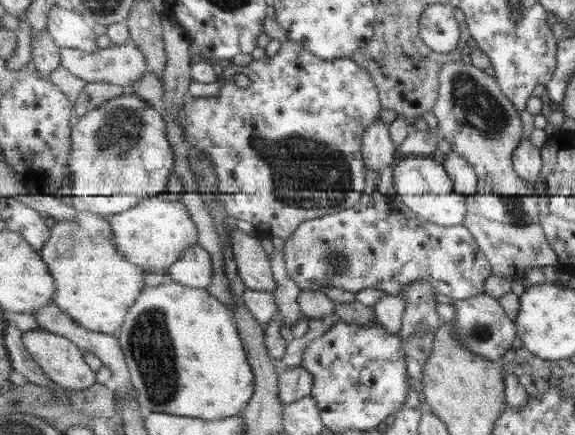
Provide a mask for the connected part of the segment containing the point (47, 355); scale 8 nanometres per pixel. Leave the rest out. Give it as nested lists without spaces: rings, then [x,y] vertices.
[[[37,329],[23,333],[22,340],[32,358],[57,386],[65,390],[87,390],[97,383],[98,373],[86,362],[84,351],[67,336]]]

